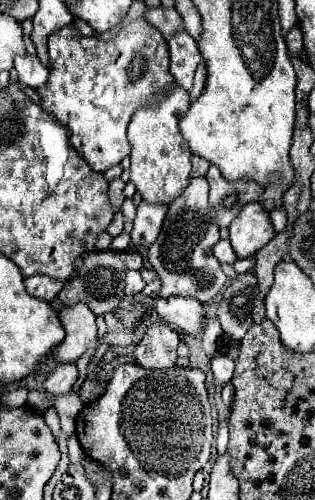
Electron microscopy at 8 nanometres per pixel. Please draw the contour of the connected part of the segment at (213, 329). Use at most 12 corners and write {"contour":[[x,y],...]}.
{"contour":[[217,316],[203,318],[203,348],[215,356],[215,340],[221,334]]}

